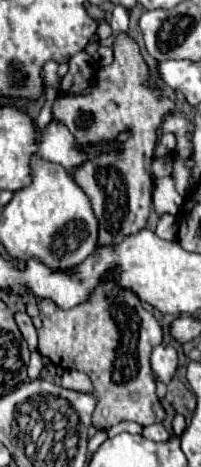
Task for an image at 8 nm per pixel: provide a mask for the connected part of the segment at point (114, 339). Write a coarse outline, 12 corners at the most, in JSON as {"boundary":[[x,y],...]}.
{"boundary":[[100,283],[68,311],[42,299],[40,355],[84,371],[92,423],[164,419],[150,353],[162,329]]}

